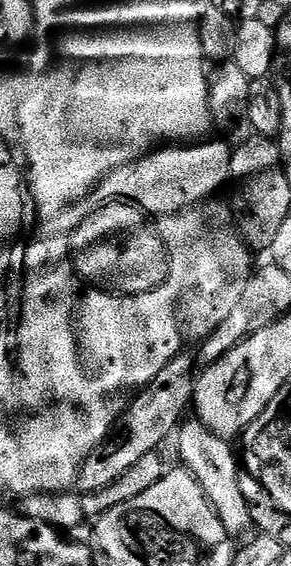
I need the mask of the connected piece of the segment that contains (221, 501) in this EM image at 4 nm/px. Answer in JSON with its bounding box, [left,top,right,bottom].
[175,419,253,538]

